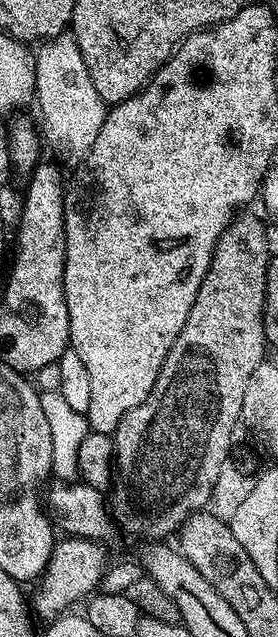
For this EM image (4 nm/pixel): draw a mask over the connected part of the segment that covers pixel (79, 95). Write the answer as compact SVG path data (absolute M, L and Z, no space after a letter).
M65 31L58 37L50 38L37 50L36 54L34 97L39 111L42 112L41 136L49 148L51 145L56 152L63 153L71 163L77 163L85 157L87 151L92 147L92 143L96 143L96 135L100 135L100 127L104 127L108 106L100 99L100 91L96 91L92 77L88 75L88 67L84 67L84 57L80 55L80 47L76 47L73 33Z

